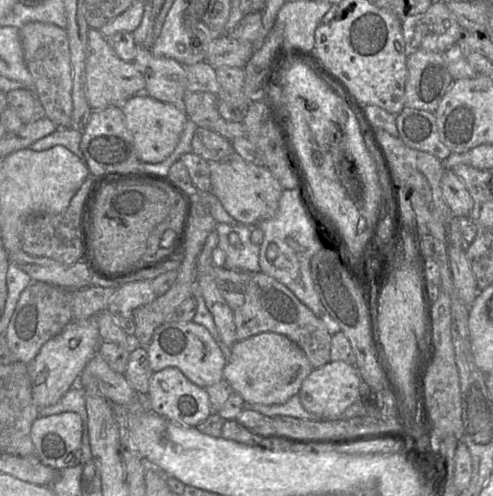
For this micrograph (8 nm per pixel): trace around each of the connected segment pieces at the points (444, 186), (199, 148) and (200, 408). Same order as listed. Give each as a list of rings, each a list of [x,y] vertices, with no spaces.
[[[445,168],[440,183],[443,197],[453,216],[457,218],[469,216],[474,202],[464,182],[452,169]]]
[[[197,126],[192,138],[193,152],[207,161],[231,158],[234,149],[230,142],[216,132]]]
[[[167,367],[153,373],[146,395],[147,406],[154,413],[187,427],[196,427],[211,415],[211,404],[205,388],[192,383],[175,367]]]

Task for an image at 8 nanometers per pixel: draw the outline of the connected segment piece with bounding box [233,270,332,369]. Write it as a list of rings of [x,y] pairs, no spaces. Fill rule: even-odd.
[[[241,270],[246,275],[244,303],[233,310],[236,342],[263,332],[286,336],[296,343],[307,356],[312,367],[319,368],[330,362],[332,335],[324,323],[303,304],[284,284],[263,272]]]

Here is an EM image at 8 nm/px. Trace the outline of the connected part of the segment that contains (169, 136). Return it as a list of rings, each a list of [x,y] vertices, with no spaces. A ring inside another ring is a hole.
[[[138,93],[121,105],[127,128],[131,132],[140,161],[156,164],[164,161],[176,148],[188,119],[182,107]]]

